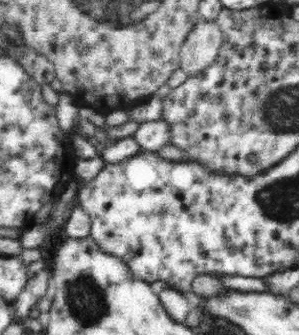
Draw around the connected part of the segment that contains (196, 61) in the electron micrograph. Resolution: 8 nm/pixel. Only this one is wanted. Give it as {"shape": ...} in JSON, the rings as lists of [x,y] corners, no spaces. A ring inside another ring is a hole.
{"shape":[[[199,17],[181,46],[181,68],[187,74],[211,66],[223,41],[221,24]]]}

